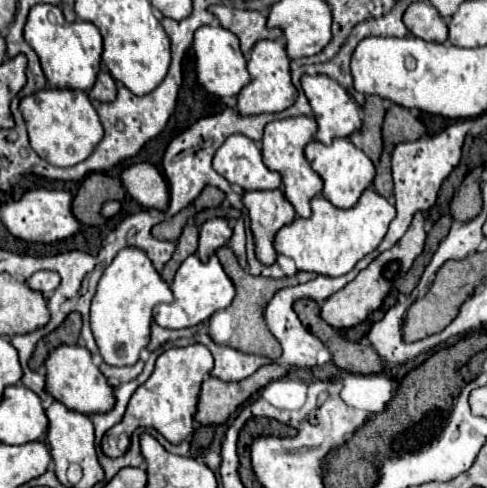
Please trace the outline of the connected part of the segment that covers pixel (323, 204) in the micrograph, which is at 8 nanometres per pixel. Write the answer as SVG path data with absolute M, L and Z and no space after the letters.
M367 189L355 207L337 209L325 197L315 197L311 201L313 215L309 219L297 217L291 225L285 225L275 235L275 249L281 255L291 257L299 271L313 271L327 277L339 277L349 273L357 261L371 253L381 239L389 223L395 217L395 207L373 189Z

